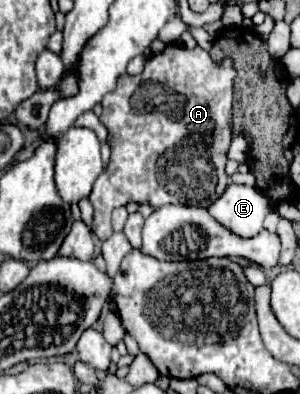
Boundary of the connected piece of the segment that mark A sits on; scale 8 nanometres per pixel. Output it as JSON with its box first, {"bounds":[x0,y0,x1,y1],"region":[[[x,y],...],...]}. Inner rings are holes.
{"bounds":[90,46,236,240],"region":[[[166,46],[162,52],[150,56],[140,76],[120,76],[118,88],[104,96],[102,100],[102,124],[110,132],[112,158],[108,170],[104,170],[94,182],[90,202],[94,206],[92,232],[106,240],[112,234],[110,214],[118,206],[128,202],[150,204],[160,208],[164,204],[188,204],[208,208],[218,200],[226,186],[228,176],[224,172],[226,152],[232,140],[232,80],[236,78],[236,68],[232,58],[222,62],[212,62],[210,54],[200,46],[188,50],[184,46]],[[146,84],[158,84],[162,96],[138,96]]]}

